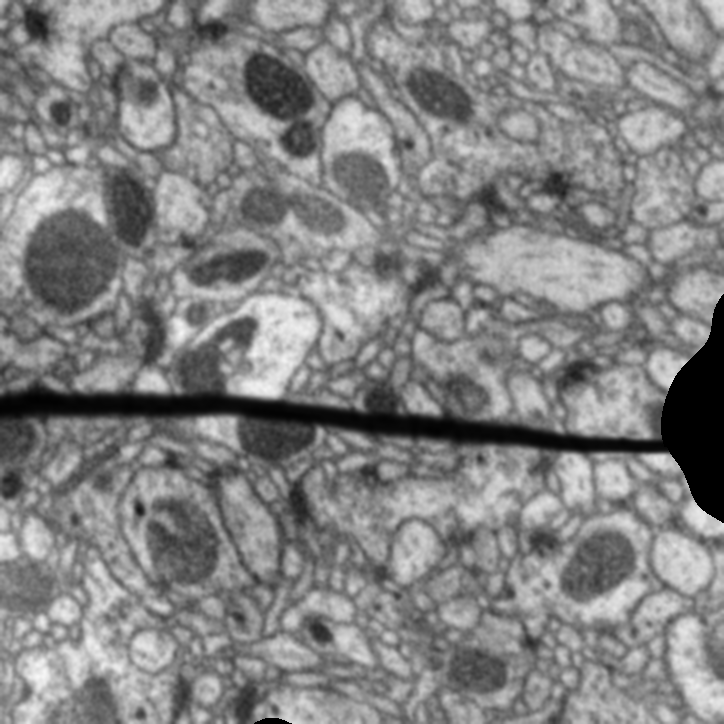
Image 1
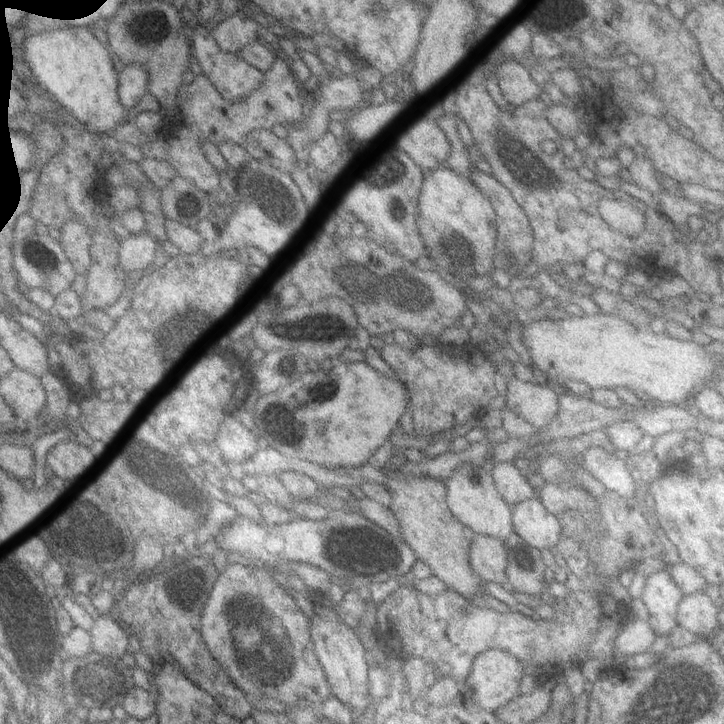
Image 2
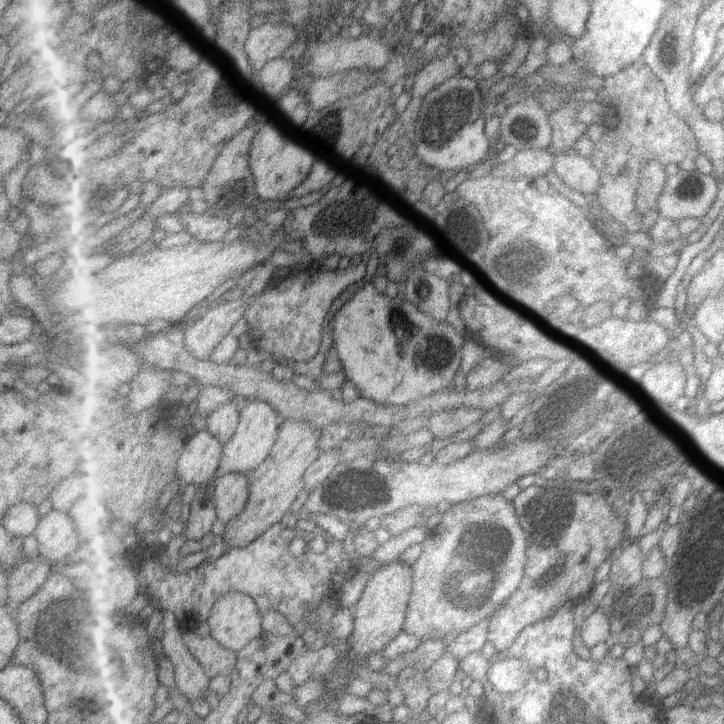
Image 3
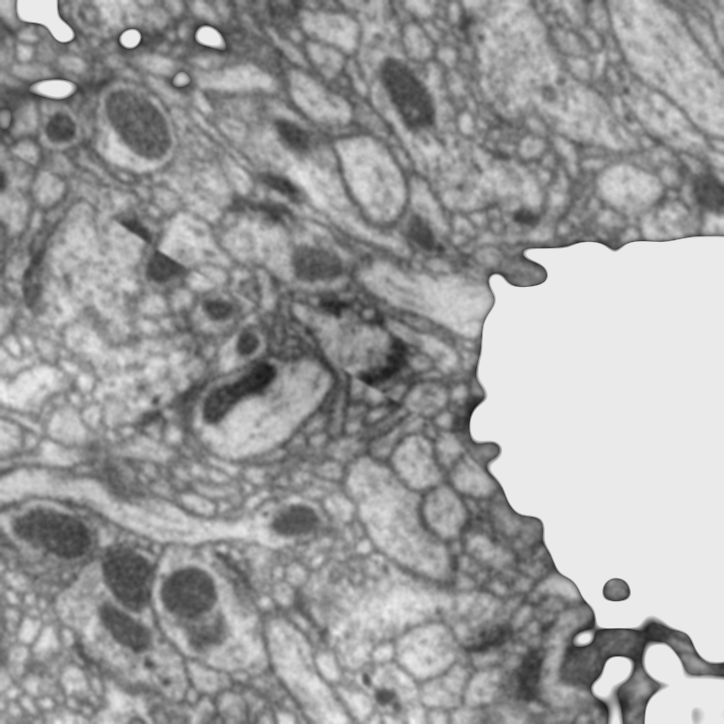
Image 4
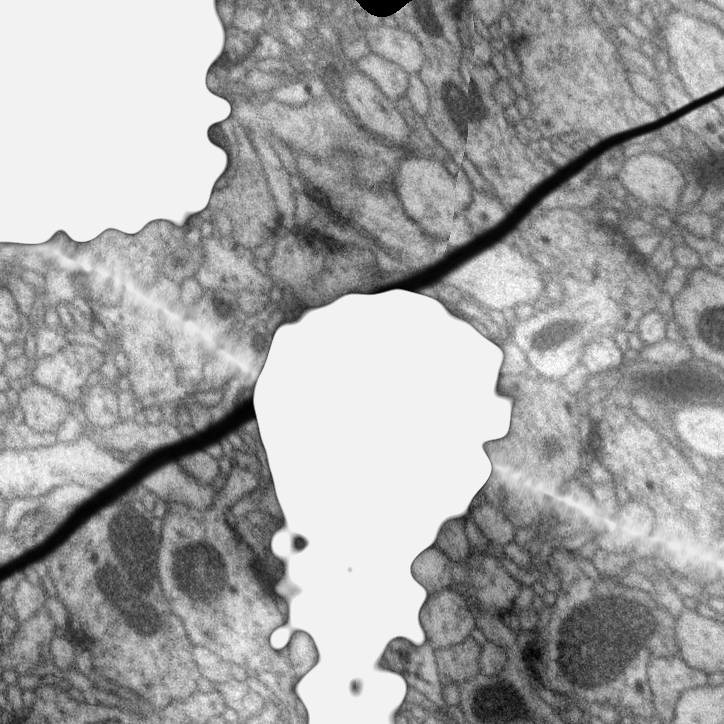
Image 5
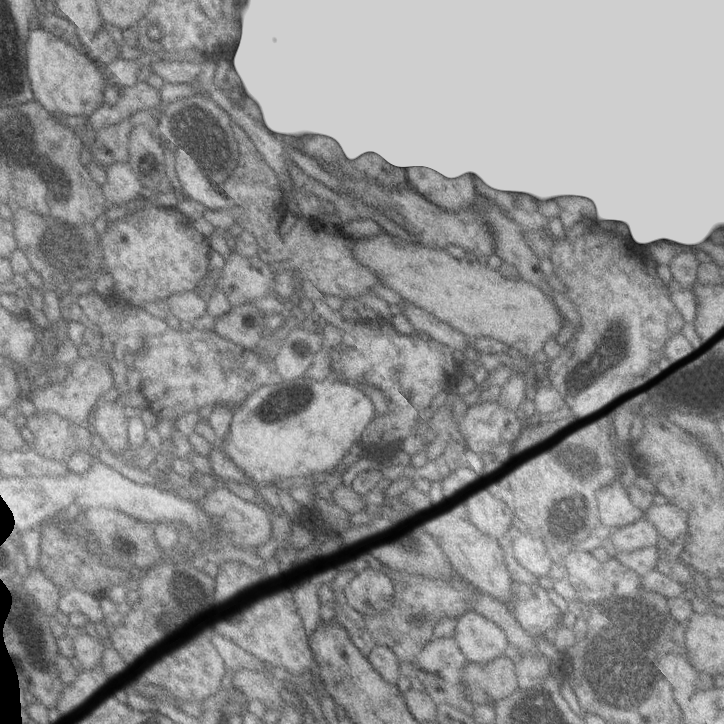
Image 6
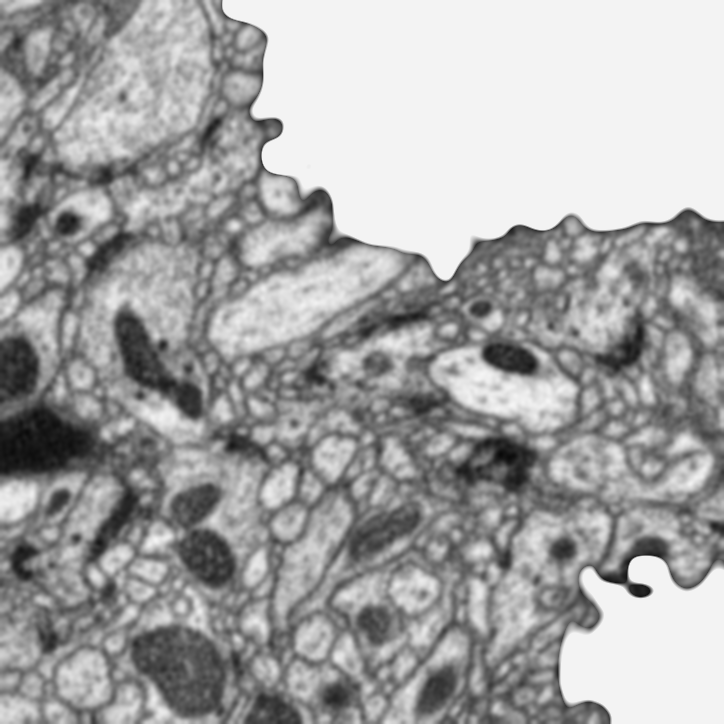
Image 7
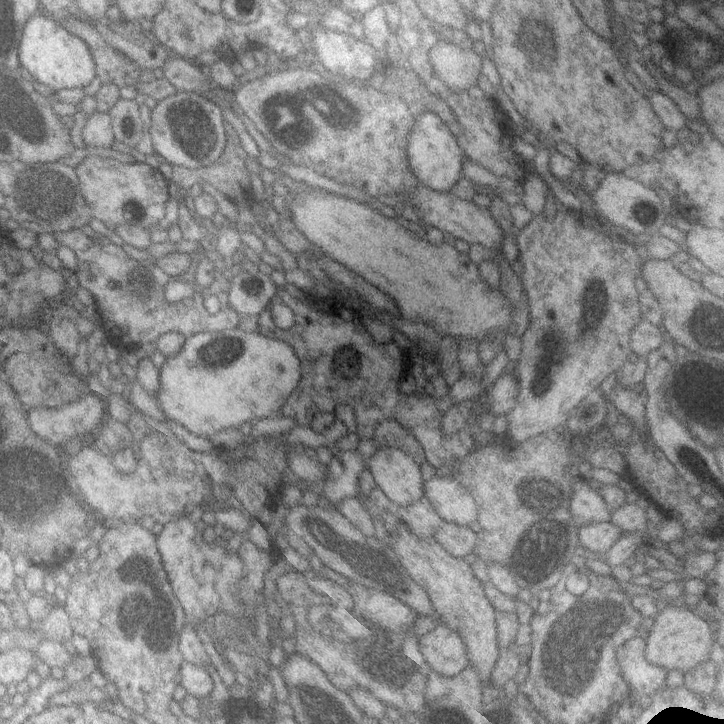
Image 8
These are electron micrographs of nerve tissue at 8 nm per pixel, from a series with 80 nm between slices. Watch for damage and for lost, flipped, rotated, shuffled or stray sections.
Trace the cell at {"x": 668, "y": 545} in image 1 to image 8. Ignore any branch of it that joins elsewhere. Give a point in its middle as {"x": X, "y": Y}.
{"x": 679, "y": 640}

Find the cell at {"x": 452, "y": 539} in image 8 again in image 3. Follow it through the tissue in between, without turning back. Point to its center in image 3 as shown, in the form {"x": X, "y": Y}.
{"x": 231, "y": 494}

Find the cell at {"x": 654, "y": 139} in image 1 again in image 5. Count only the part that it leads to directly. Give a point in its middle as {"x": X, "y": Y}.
{"x": 652, "y": 180}

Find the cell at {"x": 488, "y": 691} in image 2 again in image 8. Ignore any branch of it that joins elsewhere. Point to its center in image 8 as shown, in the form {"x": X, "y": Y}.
{"x": 443, "y": 651}

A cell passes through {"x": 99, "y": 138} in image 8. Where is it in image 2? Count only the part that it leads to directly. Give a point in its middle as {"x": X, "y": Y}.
{"x": 136, "y": 251}

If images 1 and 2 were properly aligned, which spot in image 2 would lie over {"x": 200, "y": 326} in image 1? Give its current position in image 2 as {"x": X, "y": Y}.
{"x": 284, "y": 381}

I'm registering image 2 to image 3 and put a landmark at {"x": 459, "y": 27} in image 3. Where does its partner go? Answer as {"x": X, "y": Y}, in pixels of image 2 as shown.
{"x": 255, "y": 109}

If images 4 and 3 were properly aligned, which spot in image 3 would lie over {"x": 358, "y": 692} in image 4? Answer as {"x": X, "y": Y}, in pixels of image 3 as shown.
{"x": 297, "y": 659}

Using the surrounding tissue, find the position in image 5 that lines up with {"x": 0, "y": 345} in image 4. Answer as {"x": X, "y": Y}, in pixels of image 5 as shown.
{"x": 41, "y": 324}

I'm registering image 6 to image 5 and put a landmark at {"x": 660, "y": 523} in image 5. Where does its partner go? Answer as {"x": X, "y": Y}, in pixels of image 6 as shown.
{"x": 696, "y": 524}

